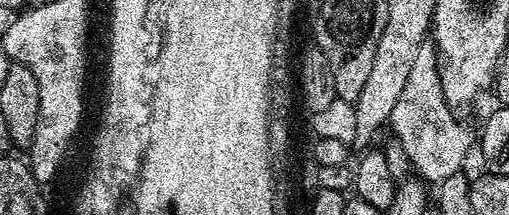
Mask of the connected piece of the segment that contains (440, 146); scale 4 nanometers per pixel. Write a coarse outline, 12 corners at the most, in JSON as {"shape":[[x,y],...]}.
{"shape":[[426,42],[387,123],[426,183],[462,171],[475,138]]}

